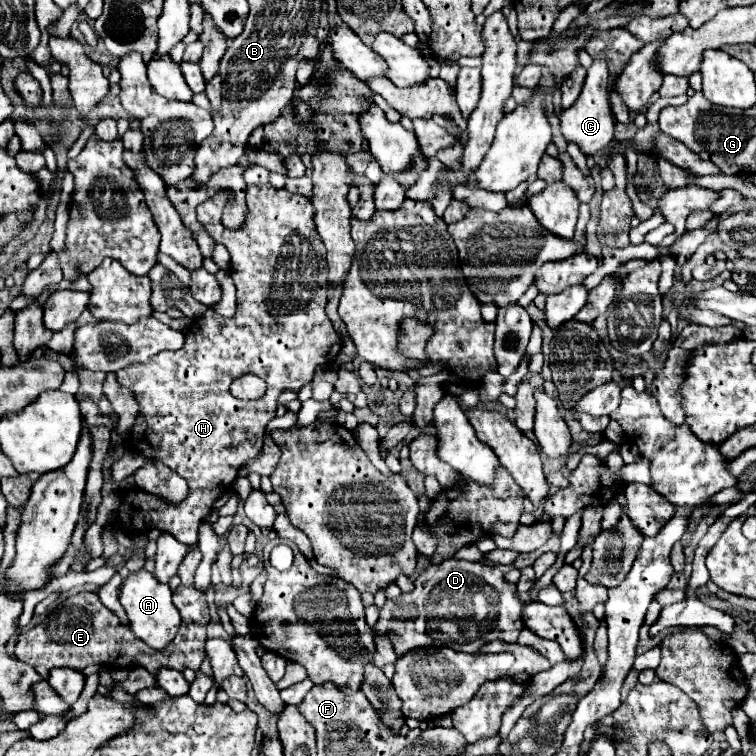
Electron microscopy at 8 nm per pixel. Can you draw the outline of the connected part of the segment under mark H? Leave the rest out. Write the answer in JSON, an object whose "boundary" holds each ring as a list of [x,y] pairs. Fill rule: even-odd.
{"boundary":[[[269,181],[249,185],[246,224],[242,230],[228,230],[221,222],[227,201],[225,191],[218,192],[200,204],[196,214],[206,232],[216,242],[224,244],[232,256],[230,274],[237,289],[236,314],[224,318],[214,312],[214,308],[208,308],[206,314],[194,320],[186,334],[184,348],[160,352],[144,364],[126,366],[116,374],[108,374],[104,380],[104,396],[120,418],[114,434],[128,434],[134,454],[128,452],[118,462],[112,456],[106,456],[102,464],[102,504],[83,538],[92,558],[110,558],[117,552],[117,528],[130,534],[144,534],[146,530],[158,528],[172,532],[176,540],[186,546],[198,544],[198,526],[210,514],[214,500],[230,490],[238,478],[238,470],[262,450],[266,424],[276,416],[278,394],[282,390],[300,390],[312,380],[318,365],[333,363],[342,348],[332,322],[324,312],[328,300],[326,248],[312,220],[312,202],[306,196],[274,188]],[[244,374],[260,376],[268,384],[262,398],[238,400],[230,394],[230,382]],[[142,456],[164,462],[186,478],[190,488],[188,496],[182,502],[170,504],[140,488],[118,492],[118,486],[114,484],[120,484],[138,470],[146,462]],[[118,498],[120,506],[110,516],[112,523],[102,530],[100,526],[106,522],[108,512],[118,504]]]}

